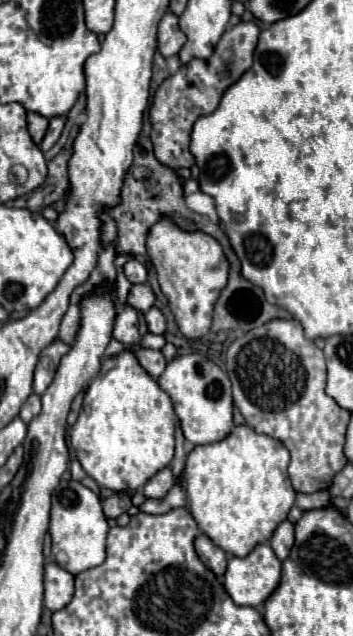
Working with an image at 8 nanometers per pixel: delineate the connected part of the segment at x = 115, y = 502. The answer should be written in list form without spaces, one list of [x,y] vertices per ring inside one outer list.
[[[112,494],[110,498],[106,498],[102,502],[102,508],[104,508],[106,518],[118,518],[124,512],[122,506],[120,506],[120,494]]]

